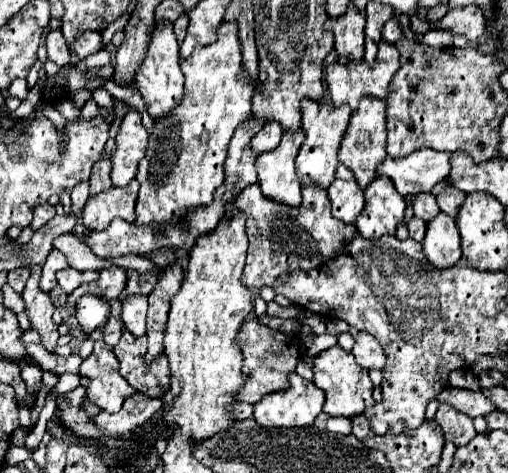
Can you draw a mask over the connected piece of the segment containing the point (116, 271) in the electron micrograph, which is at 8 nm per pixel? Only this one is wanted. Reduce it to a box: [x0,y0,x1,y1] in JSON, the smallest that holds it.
[67,267,127,311]

